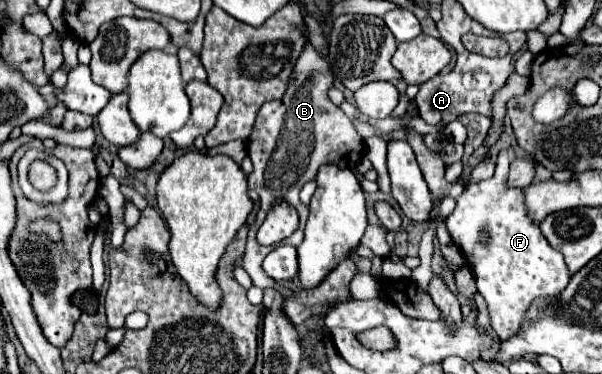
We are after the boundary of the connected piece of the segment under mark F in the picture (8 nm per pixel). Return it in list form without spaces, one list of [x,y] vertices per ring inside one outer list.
[[[503,149],[497,159],[495,175],[469,185],[445,223],[451,241],[467,257],[477,289],[487,303],[491,327],[501,339],[509,339],[517,333],[533,299],[541,295],[557,297],[571,279],[563,255],[547,243],[539,225],[529,215],[523,189],[507,185],[509,163],[507,151]]]

